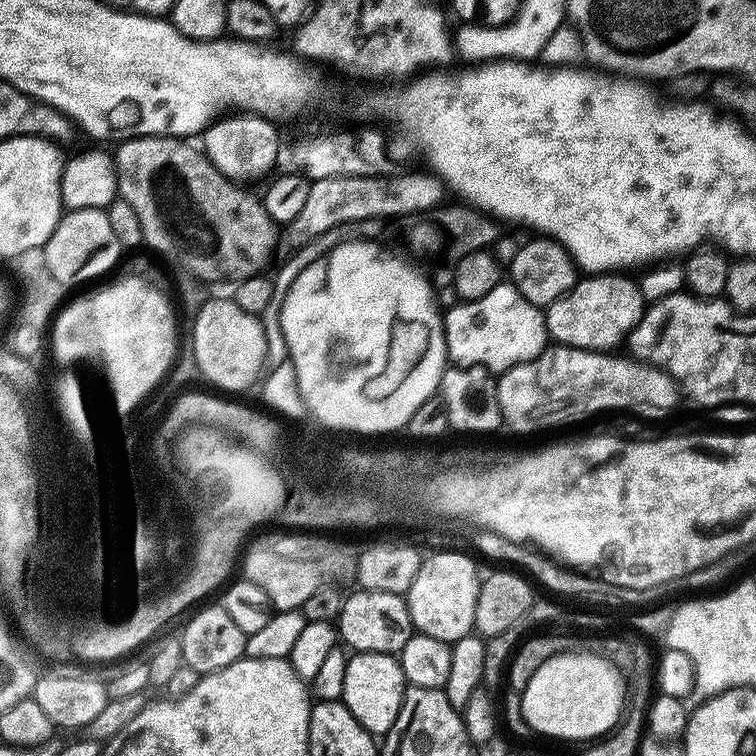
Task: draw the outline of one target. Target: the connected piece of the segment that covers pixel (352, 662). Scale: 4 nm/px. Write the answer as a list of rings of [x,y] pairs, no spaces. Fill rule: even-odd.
[[[358,652],[349,659],[346,666],[346,686],[342,702],[367,732],[380,738],[387,734],[390,726],[394,726],[394,718],[398,718],[405,687],[406,681],[395,655]]]

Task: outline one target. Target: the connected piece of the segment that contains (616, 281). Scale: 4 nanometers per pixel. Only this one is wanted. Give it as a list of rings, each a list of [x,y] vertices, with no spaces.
[[[588,274],[577,279],[576,285],[562,298],[549,304],[546,309],[546,323],[549,337],[557,345],[566,348],[587,348],[589,350],[612,350],[616,343],[623,341],[633,326],[644,317],[646,297],[641,285],[624,274]]]

